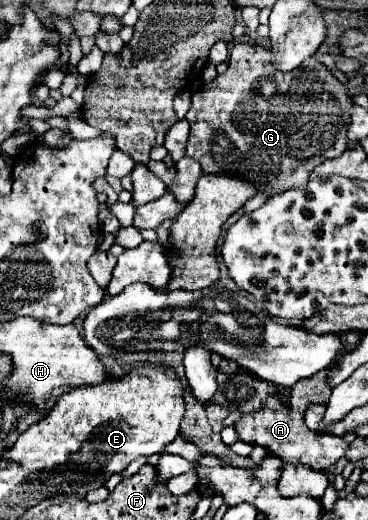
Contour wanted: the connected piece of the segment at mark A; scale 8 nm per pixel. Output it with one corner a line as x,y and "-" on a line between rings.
325,369
323,373
315,373
315,377
309,377
307,381
297,381
291,387
291,395
287,403
283,403
279,395
271,395
267,397
267,401
263,401
263,407
259,411
241,415
241,419
235,423
237,437
245,443
261,445
263,449
267,449
267,453
275,453
275,457
279,457
283,463
305,465
315,471
327,471
329,467
333,467
341,457
345,457
345,453
349,451
349,443
331,433
309,431
303,417
307,405
329,401
333,387
327,381
327,373
329,369

